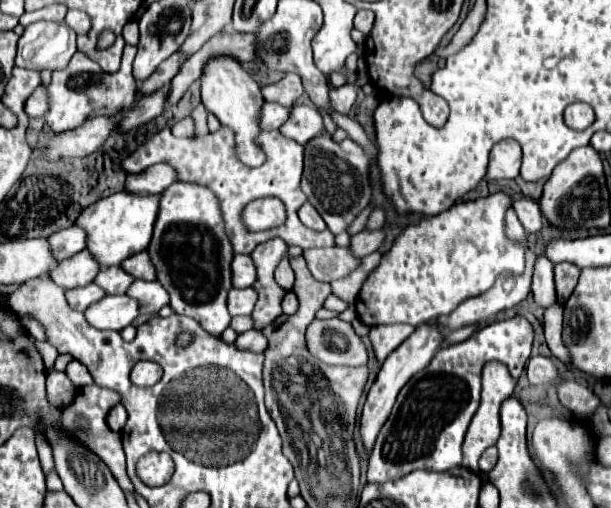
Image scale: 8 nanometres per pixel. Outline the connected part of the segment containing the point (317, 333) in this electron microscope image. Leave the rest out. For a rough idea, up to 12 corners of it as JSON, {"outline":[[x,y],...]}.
{"outline":[[314,319],[306,347],[326,365],[366,365],[352,325]]}

